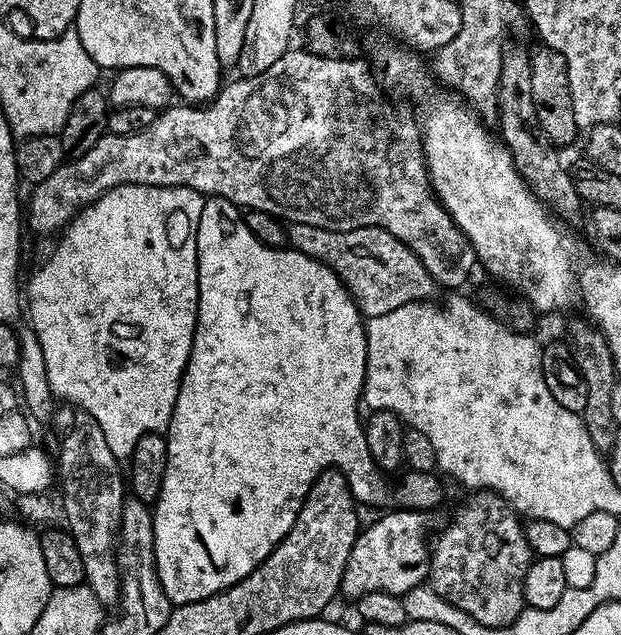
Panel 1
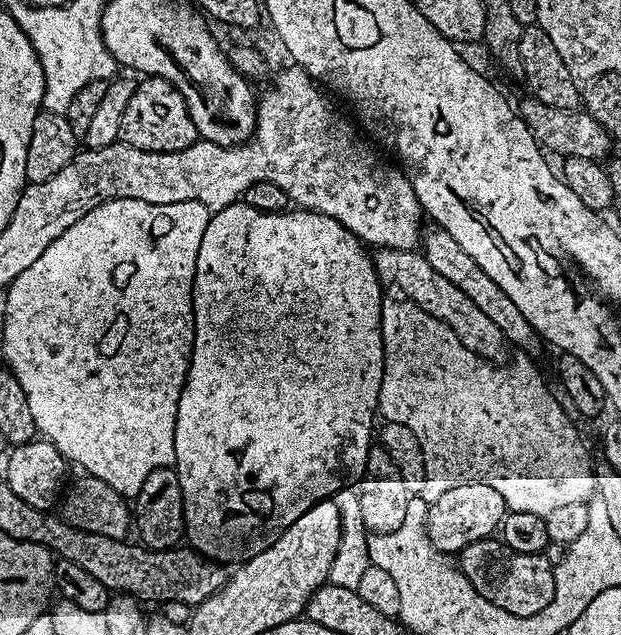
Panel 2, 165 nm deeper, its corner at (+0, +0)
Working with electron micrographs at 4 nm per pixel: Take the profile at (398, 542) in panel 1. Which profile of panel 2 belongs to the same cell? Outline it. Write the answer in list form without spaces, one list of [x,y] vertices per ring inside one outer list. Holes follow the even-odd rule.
[[[482,482],[459,484],[428,505],[428,536],[443,554],[459,554],[468,544],[489,539],[504,520],[506,505],[502,494],[494,486],[482,486]]]

